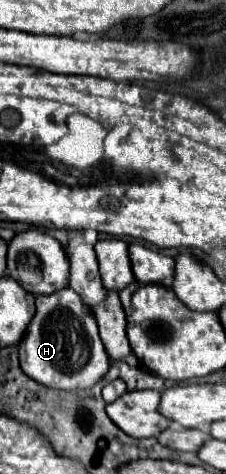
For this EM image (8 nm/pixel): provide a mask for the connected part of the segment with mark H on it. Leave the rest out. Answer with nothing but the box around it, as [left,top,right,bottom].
[19,289,109,389]

